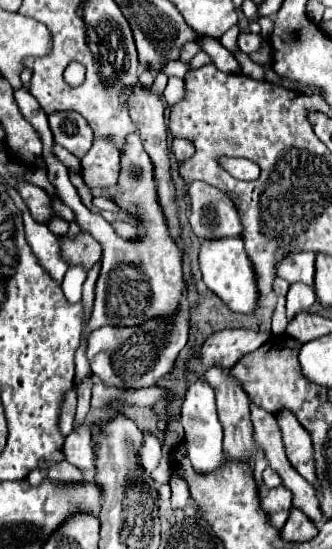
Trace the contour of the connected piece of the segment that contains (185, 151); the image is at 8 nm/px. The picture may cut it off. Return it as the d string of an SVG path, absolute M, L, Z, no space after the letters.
M179 138L173 140L171 150L173 150L173 154L175 154L175 158L177 158L179 162L191 158L193 152L195 152L195 148L193 148L193 144L191 144L190 140L179 140Z

